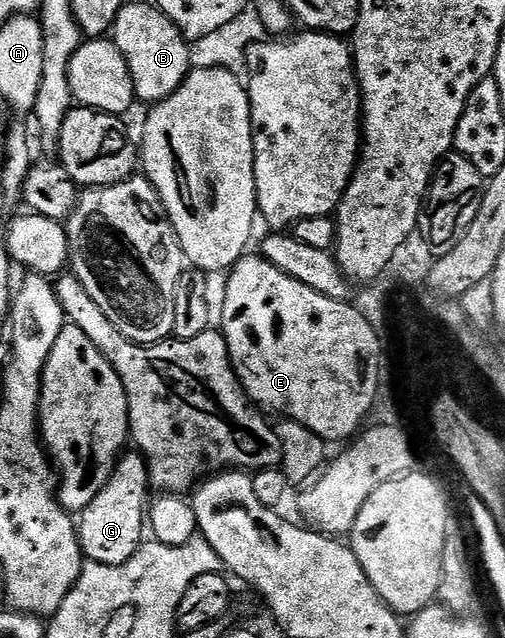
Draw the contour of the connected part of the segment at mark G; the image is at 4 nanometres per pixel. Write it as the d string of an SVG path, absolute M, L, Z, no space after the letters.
M137 450L126 451L118 459L107 486L103 486L95 496L95 502L79 513L77 537L81 540L85 560L119 566L141 549L147 536L147 509L151 504L149 492L149 466L144 455Z

